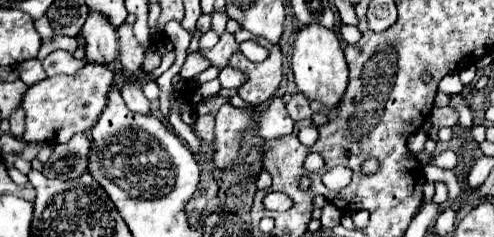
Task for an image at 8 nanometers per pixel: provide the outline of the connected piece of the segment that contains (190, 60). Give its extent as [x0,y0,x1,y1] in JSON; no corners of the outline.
[180,52,212,79]

